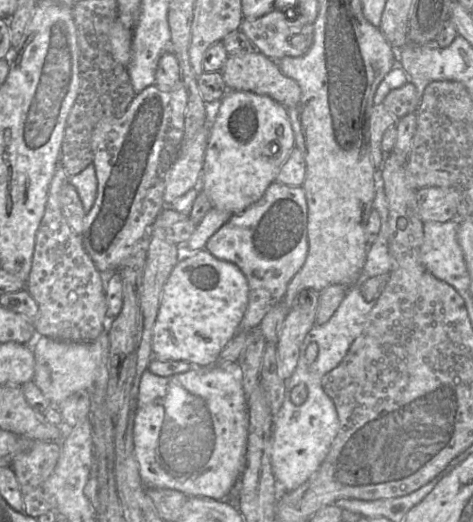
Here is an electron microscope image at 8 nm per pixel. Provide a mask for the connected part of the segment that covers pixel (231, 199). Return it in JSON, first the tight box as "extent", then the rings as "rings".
{"extent":[201,91,294,215],"rings":[[[229,91],[220,101],[210,130],[201,192],[207,195],[213,209],[237,215],[262,198],[294,148],[294,132],[283,105],[265,95]]]}

